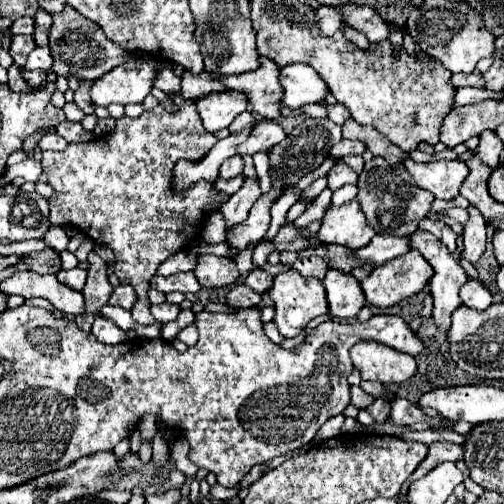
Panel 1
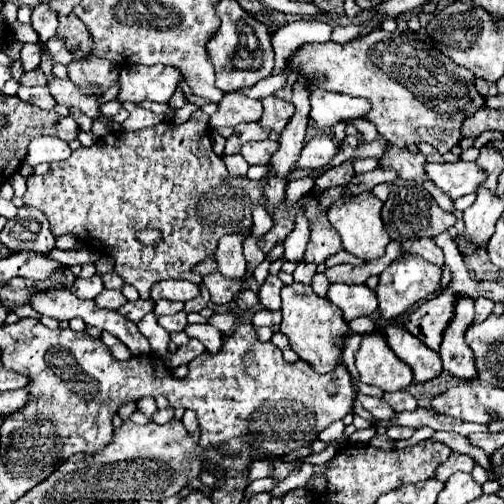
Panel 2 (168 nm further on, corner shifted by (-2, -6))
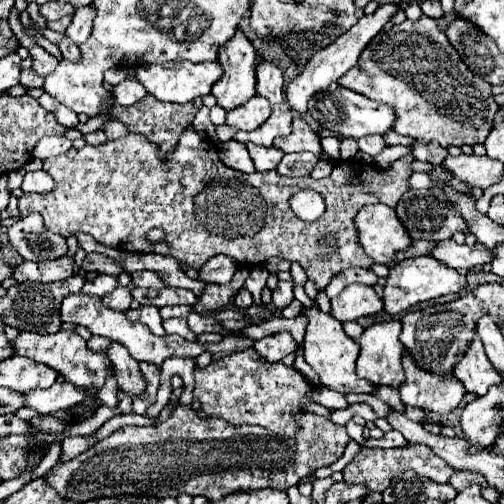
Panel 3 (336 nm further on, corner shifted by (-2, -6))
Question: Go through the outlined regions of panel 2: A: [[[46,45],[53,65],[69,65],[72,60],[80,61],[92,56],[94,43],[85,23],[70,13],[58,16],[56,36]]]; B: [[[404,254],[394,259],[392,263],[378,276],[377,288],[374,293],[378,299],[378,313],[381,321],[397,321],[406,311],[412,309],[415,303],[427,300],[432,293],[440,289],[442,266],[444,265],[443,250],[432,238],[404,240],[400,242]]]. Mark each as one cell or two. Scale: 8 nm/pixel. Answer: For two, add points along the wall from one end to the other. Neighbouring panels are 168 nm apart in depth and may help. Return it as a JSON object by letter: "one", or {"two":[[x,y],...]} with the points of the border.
{"A":{"two":[[56,36],[69,51],[72,59]]},"B":{"two":[[404,254],[416,254],[441,266]]}}

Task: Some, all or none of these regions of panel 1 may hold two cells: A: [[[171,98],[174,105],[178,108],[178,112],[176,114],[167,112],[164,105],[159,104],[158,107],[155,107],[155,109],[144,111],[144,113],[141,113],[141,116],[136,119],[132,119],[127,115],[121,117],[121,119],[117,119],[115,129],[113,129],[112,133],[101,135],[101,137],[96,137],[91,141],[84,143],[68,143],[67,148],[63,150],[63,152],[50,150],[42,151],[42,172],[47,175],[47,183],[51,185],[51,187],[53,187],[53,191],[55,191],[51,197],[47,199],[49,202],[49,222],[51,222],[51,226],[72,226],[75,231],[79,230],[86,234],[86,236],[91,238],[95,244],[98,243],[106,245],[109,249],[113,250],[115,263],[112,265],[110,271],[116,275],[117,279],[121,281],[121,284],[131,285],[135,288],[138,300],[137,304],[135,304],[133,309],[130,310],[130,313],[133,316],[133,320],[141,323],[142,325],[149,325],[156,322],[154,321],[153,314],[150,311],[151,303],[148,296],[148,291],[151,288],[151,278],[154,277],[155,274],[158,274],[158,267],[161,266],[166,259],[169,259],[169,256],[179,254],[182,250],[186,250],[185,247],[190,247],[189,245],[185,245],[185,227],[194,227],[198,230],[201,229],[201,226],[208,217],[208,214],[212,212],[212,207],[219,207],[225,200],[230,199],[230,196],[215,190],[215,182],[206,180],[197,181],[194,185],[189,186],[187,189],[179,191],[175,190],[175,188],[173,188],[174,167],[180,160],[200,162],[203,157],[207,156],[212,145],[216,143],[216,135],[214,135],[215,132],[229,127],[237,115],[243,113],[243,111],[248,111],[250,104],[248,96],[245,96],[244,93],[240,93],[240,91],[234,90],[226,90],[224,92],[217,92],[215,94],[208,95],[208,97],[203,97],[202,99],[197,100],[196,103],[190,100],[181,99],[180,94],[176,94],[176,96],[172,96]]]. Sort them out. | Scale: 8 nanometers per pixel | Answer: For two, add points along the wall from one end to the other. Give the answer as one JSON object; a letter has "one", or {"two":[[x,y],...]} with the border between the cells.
{"A":{"two":[[195,103],[201,124],[213,134]]}}

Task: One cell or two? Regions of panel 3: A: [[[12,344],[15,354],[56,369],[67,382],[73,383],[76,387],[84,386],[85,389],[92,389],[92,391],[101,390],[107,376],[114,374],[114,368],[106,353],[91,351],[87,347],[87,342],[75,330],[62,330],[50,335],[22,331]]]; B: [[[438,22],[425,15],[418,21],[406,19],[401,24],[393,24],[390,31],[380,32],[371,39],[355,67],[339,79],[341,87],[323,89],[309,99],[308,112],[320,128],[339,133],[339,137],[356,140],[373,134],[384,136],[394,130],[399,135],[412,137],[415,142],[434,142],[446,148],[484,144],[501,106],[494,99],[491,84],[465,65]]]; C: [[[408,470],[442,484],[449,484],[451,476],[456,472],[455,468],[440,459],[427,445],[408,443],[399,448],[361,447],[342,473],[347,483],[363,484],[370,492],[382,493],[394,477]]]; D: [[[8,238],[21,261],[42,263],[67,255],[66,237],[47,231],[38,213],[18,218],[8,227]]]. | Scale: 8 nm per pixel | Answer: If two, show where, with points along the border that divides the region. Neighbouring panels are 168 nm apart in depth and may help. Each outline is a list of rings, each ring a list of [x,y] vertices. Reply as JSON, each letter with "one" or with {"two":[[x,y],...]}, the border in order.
{"A":"one","B":{"two":[[341,86],[389,105],[395,113],[395,120],[392,124],[393,129]]},"C":"one","D":"one"}

